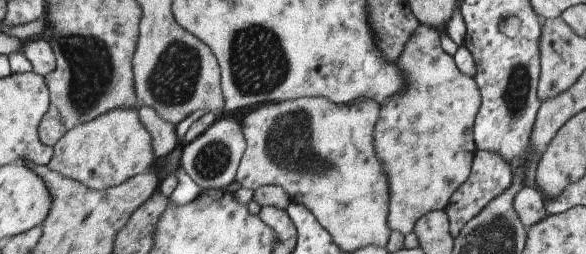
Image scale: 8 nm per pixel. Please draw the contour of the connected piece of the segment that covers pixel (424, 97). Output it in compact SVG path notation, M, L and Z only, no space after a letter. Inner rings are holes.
M419 25L407 39L396 66L406 77L406 87L400 95L385 99L373 131L374 151L382 161L388 178L388 225L401 234L414 232L417 220L425 213L443 211L453 193L469 178L476 146L473 140L474 120L482 98L474 77L463 74L455 59L444 51L440 34L427 25Z

